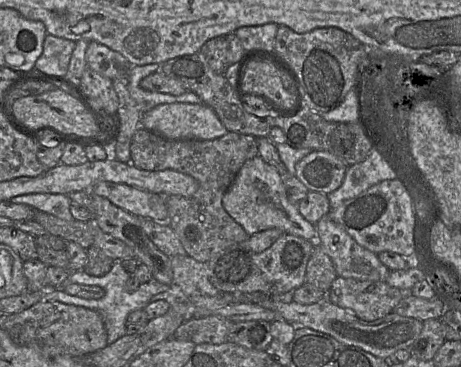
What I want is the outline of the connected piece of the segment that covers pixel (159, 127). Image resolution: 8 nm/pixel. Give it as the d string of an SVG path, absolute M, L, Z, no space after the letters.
M160 104L142 114L142 127L169 140L213 140L228 130L208 105Z

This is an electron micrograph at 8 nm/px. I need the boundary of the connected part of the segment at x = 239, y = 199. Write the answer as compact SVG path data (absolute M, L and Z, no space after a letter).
M259 155L247 160L222 199L225 211L252 236L258 232L278 228L286 234L317 240L316 225L307 221L299 212L297 204L289 201L283 178Z

